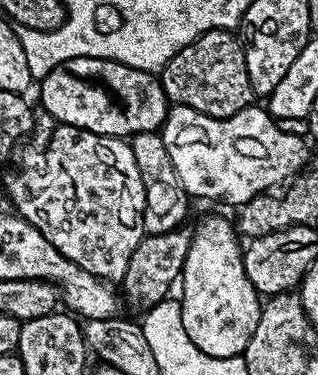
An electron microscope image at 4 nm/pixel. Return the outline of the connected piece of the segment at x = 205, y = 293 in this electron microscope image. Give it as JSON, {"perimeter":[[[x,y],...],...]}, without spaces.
{"perimeter":[[[207,215],[196,227],[193,227],[189,257],[185,257],[181,276],[181,287],[182,283],[181,321],[185,325],[185,333],[189,333],[189,341],[193,341],[193,345],[197,345],[197,349],[201,349],[201,353],[209,357],[224,359],[242,355],[249,345],[249,337],[253,337],[253,329],[257,329],[261,296],[253,289],[249,277],[245,277],[241,236],[232,220],[230,223],[223,215]]]}

